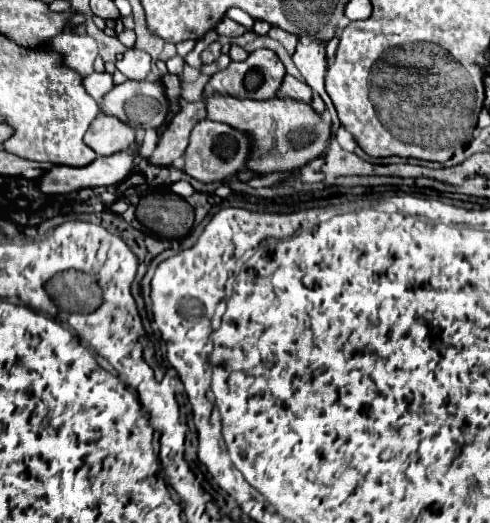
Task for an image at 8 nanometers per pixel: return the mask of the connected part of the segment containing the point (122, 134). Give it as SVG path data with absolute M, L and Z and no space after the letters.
M98 115L84 135L84 143L98 155L114 155L134 145L134 129L110 115Z

